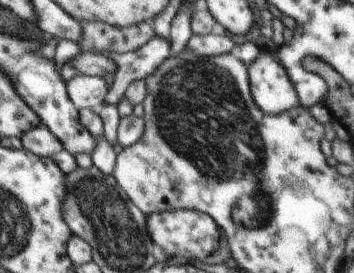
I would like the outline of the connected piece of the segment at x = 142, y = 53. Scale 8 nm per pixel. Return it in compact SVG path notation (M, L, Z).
M152 36L151 40L144 44L138 50L126 54L108 54L108 58L112 58L118 66L114 75L114 82L108 90L104 104L118 105L128 86L136 80L146 79L166 58L171 57L172 52L171 40Z

